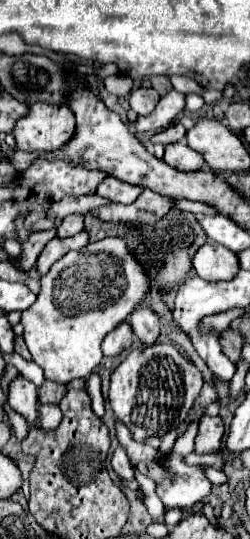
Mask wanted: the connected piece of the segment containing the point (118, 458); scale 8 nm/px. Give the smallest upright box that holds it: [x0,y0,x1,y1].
[111,446,135,480]

